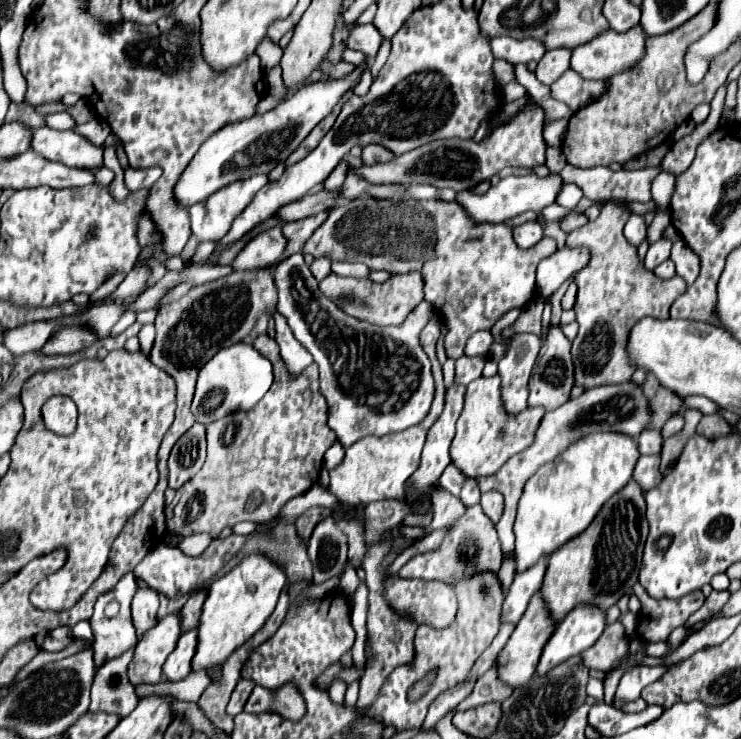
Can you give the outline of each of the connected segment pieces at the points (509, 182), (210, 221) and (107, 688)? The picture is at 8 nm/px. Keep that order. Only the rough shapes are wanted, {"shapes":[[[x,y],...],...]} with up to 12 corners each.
{"shapes":[[[507,176],[487,194],[457,196],[477,222],[499,224],[525,210],[541,212],[563,188],[545,178]],[[267,176],[229,184],[189,210],[197,242],[223,238]],[[133,648],[105,662],[91,712],[127,716],[139,702],[127,680]]]}

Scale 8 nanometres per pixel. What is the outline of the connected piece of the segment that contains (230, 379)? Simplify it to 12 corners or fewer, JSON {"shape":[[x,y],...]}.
{"shape":[[253,344],[221,348],[197,378],[191,412],[211,424],[251,410],[273,382]]}

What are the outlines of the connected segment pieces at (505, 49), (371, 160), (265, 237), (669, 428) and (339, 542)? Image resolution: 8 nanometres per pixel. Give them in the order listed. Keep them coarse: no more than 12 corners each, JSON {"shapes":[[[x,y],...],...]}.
{"shapes":[[[495,36],[495,58],[511,64],[541,60],[545,46],[539,40]],[[377,144],[363,148],[367,166],[393,160],[393,152]],[[281,226],[255,236],[233,260],[235,270],[273,264],[285,254]],[[681,412],[669,416],[661,434],[665,438],[677,434],[683,428]],[[327,516],[309,538],[313,584],[343,574],[347,538]]]}

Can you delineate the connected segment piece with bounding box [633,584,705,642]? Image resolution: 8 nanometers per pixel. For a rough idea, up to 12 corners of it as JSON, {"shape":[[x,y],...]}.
{"shape":[[641,584],[637,632],[645,642],[667,640],[705,600],[701,590],[681,600],[653,600]]}

